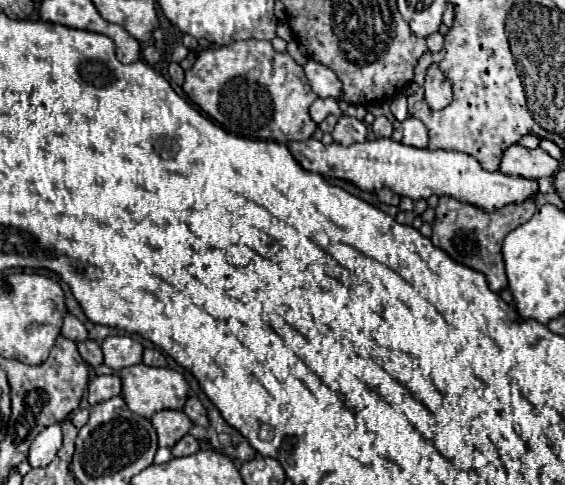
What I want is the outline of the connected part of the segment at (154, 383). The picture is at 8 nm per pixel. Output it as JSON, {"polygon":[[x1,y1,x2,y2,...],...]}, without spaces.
{"polygon":[[138,363,138,365,114,371,114,369,108,369,106,365,98,365,94,371,96,371,96,375,120,377,122,379,122,397,124,397,128,409,142,417,152,417,160,409,182,409,182,405,188,397,188,383,184,381,184,377,178,371,172,371,168,367,160,369,160,367,148,367,144,363]]}

